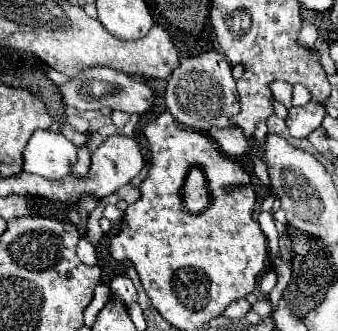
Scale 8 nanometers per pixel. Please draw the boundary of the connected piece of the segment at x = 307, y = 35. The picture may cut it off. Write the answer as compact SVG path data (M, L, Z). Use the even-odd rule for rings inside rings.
M303 24L303 28L301 28L301 32L299 32L299 44L301 46L305 46L305 48L309 48L309 50L313 50L313 42L317 40L317 28L313 26L313 24Z

